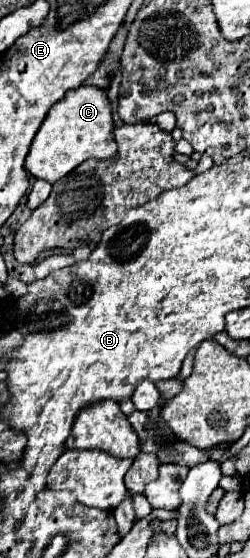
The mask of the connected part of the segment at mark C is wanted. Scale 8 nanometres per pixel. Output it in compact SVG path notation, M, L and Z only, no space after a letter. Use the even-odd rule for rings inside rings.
M82 85L72 89L62 101L58 101L46 115L42 127L38 129L30 153L24 161L24 169L48 183L56 183L80 163L90 157L96 159L110 159L116 153L116 143L112 139L114 123L112 123L112 109L104 89Z

